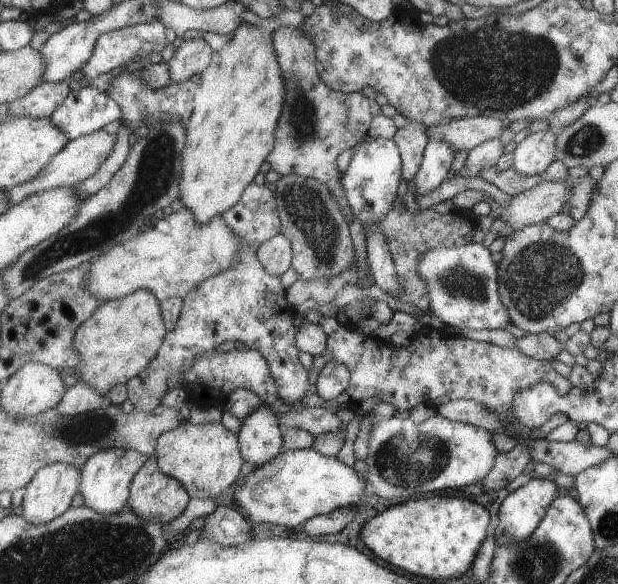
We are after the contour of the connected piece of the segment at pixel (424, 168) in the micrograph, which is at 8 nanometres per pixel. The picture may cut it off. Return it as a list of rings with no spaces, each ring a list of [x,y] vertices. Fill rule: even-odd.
[[[428,140],[419,171],[415,173],[413,195],[424,195],[444,181],[456,151],[446,141]]]

